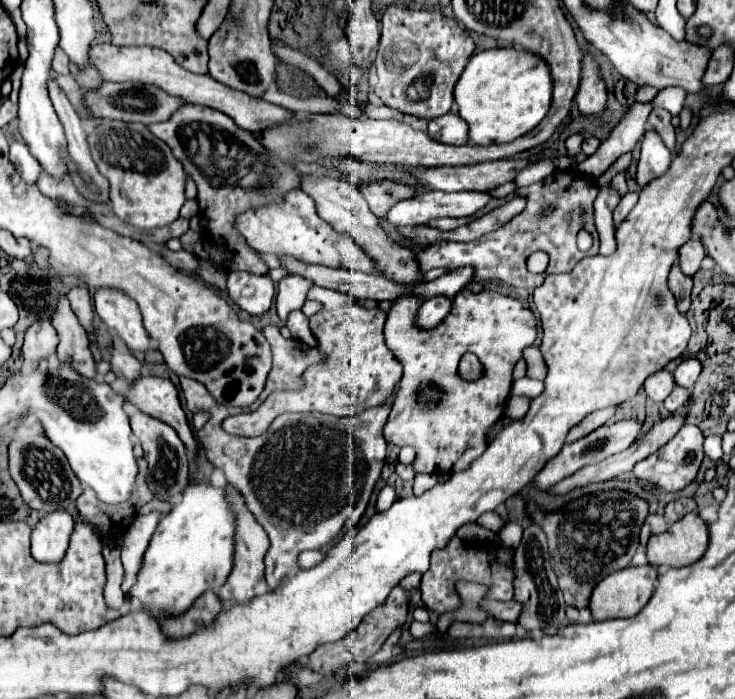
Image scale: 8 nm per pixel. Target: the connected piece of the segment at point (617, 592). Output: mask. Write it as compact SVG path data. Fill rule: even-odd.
M641 565L641 567L625 567L621 571L615 571L607 579L603 579L591 595L589 609L593 613L595 621L605 621L613 617L635 617L651 599L655 591L655 581L657 581L657 571L653 565Z

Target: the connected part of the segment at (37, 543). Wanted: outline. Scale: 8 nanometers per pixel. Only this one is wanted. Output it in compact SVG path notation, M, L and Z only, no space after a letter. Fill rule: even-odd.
M53 511L39 519L31 533L31 555L37 561L59 563L69 547L73 517L69 511Z

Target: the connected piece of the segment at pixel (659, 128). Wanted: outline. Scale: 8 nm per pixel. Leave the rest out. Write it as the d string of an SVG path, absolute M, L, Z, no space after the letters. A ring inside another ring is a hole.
M653 109L649 115L649 123L653 131L661 133L665 147L669 147L669 151L675 155L677 149L675 149L675 129L671 125L671 113L665 109Z

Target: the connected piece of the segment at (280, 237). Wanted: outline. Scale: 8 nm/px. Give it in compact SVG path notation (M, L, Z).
M301 189L289 191L281 203L271 203L269 207L249 207L249 211L237 215L235 229L253 249L259 251L275 255L285 253L307 263L321 263L325 267L345 267L351 271L373 273L371 259L349 237L329 227L329 223L317 215L313 199L309 199L309 195Z

